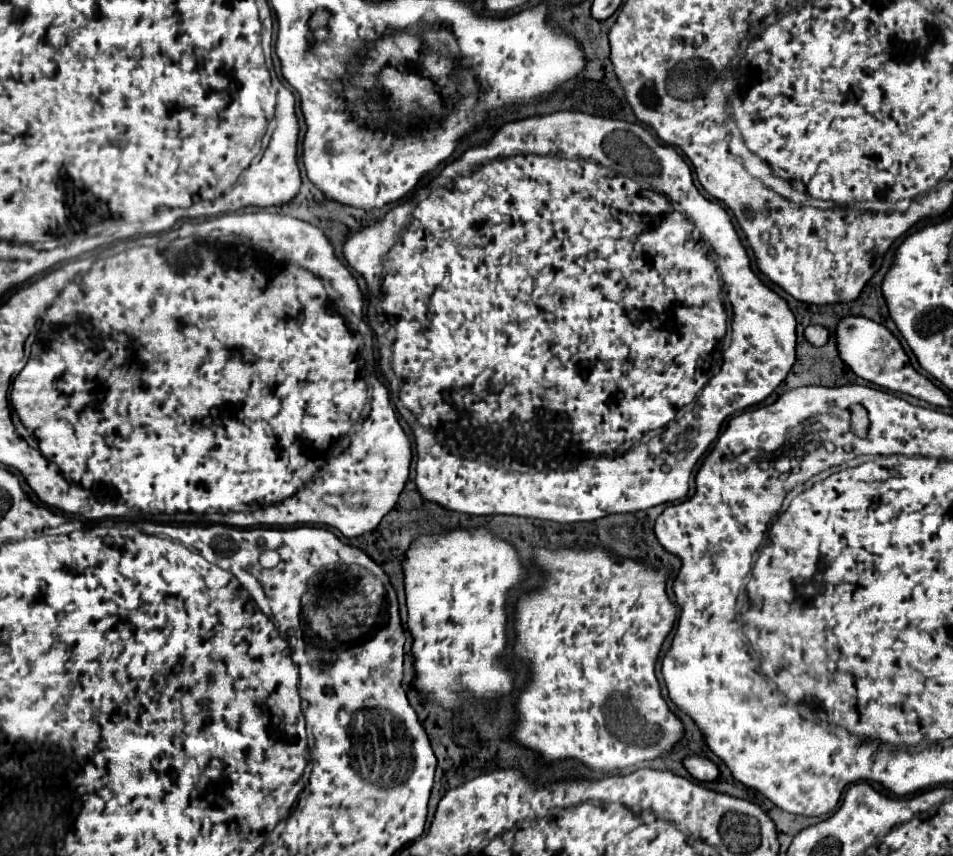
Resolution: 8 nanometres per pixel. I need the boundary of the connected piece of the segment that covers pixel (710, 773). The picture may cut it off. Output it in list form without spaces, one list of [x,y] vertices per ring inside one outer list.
[[[685,756],[683,766],[697,780],[715,780],[719,776],[717,766],[709,758],[703,758],[703,756]]]

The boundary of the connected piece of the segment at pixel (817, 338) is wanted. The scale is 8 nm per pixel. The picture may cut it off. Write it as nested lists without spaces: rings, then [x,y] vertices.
[[[807,326],[805,332],[803,332],[805,340],[813,346],[823,346],[827,340],[829,340],[829,332],[823,328],[823,326]]]

